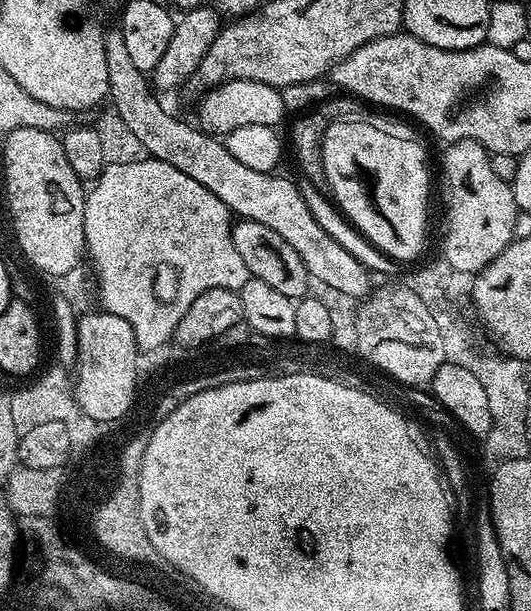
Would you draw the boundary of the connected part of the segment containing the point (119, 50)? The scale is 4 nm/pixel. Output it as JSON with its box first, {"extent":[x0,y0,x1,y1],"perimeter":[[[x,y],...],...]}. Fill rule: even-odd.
{"extent":[102,30,371,301],"perimeter":[[[107,30],[102,40],[108,61],[109,102],[114,102],[115,113],[122,118],[131,137],[146,150],[145,154],[149,158],[164,161],[180,169],[180,173],[188,173],[188,177],[192,177],[194,181],[200,181],[204,189],[216,193],[216,197],[220,197],[220,201],[224,201],[224,205],[239,220],[251,219],[280,233],[280,237],[284,237],[284,241],[288,241],[288,245],[292,245],[292,249],[300,253],[300,261],[304,261],[313,282],[323,282],[334,289],[340,289],[340,292],[348,293],[357,301],[370,295],[371,270],[324,231],[323,226],[312,215],[312,210],[308,209],[301,189],[293,178],[285,179],[279,173],[257,171],[248,169],[248,165],[240,165],[240,161],[236,161],[236,157],[228,153],[221,138],[199,129],[193,122],[185,123],[184,120],[169,115],[158,104],[159,96],[152,90],[147,76],[136,69],[127,47],[124,46],[121,30]]]}

